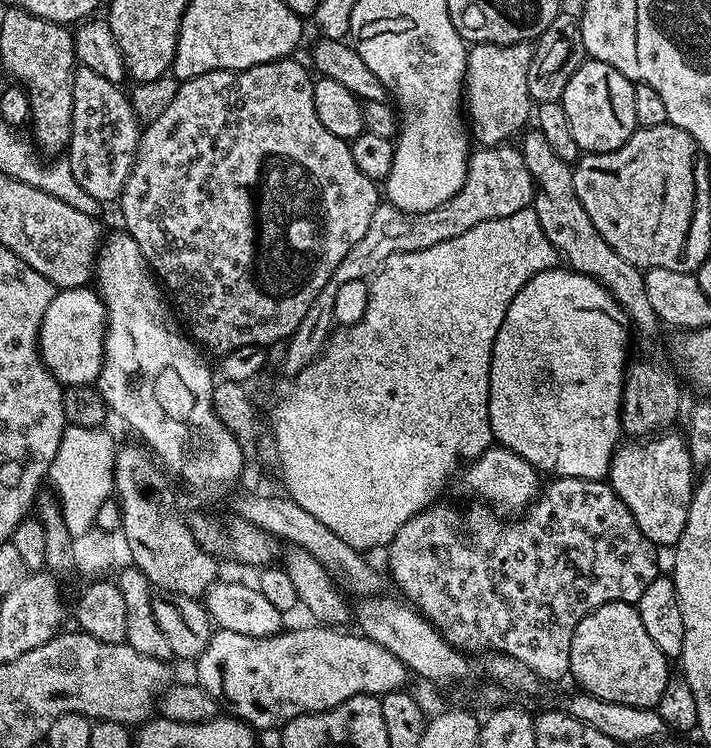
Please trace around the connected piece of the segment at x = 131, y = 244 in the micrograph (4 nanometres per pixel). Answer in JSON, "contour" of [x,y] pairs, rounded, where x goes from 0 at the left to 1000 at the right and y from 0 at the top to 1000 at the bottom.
{"contour":[[[167,309],[145,325],[132,360],[132,385],[141,392],[152,416],[152,440],[146,448],[146,488],[138,509],[143,532],[152,540],[156,555],[170,556],[198,583],[195,587],[212,600],[218,614],[238,632],[242,630],[250,640],[260,642],[270,652],[288,652],[293,658],[321,652],[345,630],[346,611],[329,580],[323,580],[323,575],[312,570],[298,541],[300,493],[298,497],[293,493],[293,487],[287,483],[288,472],[256,443],[221,370],[208,357],[200,334],[194,334],[194,324],[188,324],[179,309]]]}

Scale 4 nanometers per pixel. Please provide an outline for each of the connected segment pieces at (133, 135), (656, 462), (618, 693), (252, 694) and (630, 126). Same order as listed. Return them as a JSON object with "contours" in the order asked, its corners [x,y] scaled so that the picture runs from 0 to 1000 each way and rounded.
{"contours":[[[[108,90],[101,103],[104,158],[93,199],[93,218],[104,233],[104,243],[110,243],[127,265],[142,270],[167,269],[191,215],[200,167],[191,159],[186,135],[170,114],[149,110],[149,104],[132,99],[132,94],[125,91]]],[[[940,575],[932,580],[918,580],[910,586],[896,587],[893,591],[873,592],[861,607],[861,622],[855,624],[854,646],[880,671],[880,682],[892,687],[892,698],[897,709],[909,721],[924,730],[948,730],[954,719],[959,719],[959,709],[965,709],[965,687],[970,687],[970,671],[976,651],[976,627],[973,614],[968,606],[968,591],[961,582],[951,575]]],[[[859,802],[841,810],[813,832],[802,858],[803,908],[810,908],[820,924],[852,939],[921,947],[942,908],[940,888],[941,878],[934,877],[931,869],[920,864],[914,848],[909,848],[893,807]]],[[[437,837],[439,840],[411,840],[395,842],[385,850],[357,853],[346,848],[329,848],[316,840],[300,844],[290,869],[276,878],[274,908],[307,939],[321,940],[319,951],[331,961],[343,964],[356,975],[398,973],[408,960],[425,955],[451,952],[460,947],[487,939],[487,933],[504,929],[536,932],[543,925],[561,925],[577,908],[574,892],[549,869],[532,864],[532,858],[516,856],[511,848],[494,850],[489,842],[474,842],[467,837]]],[[[827,78],[807,94],[802,110],[796,110],[792,140],[796,147],[796,158],[802,158],[802,175],[807,179],[807,190],[813,190],[817,205],[862,203],[869,201],[889,183],[895,175],[895,159],[892,158],[892,120],[895,112],[880,106],[864,88],[852,83]]]]}

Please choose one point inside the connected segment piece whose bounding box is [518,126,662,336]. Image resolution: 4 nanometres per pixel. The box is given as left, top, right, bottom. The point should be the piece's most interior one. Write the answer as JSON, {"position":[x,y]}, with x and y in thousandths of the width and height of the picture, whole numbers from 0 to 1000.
{"position":[793,294]}

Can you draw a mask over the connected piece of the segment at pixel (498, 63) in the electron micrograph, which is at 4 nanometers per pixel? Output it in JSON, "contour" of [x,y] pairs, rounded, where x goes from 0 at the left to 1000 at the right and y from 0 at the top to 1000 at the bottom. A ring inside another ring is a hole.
{"contour":[[[747,57],[667,59],[660,63],[650,139],[655,150],[658,144],[658,160],[664,164],[664,182],[671,187],[671,194],[707,194],[744,164],[751,150],[751,135],[745,115],[740,115],[740,99],[745,99],[748,67]]]}

